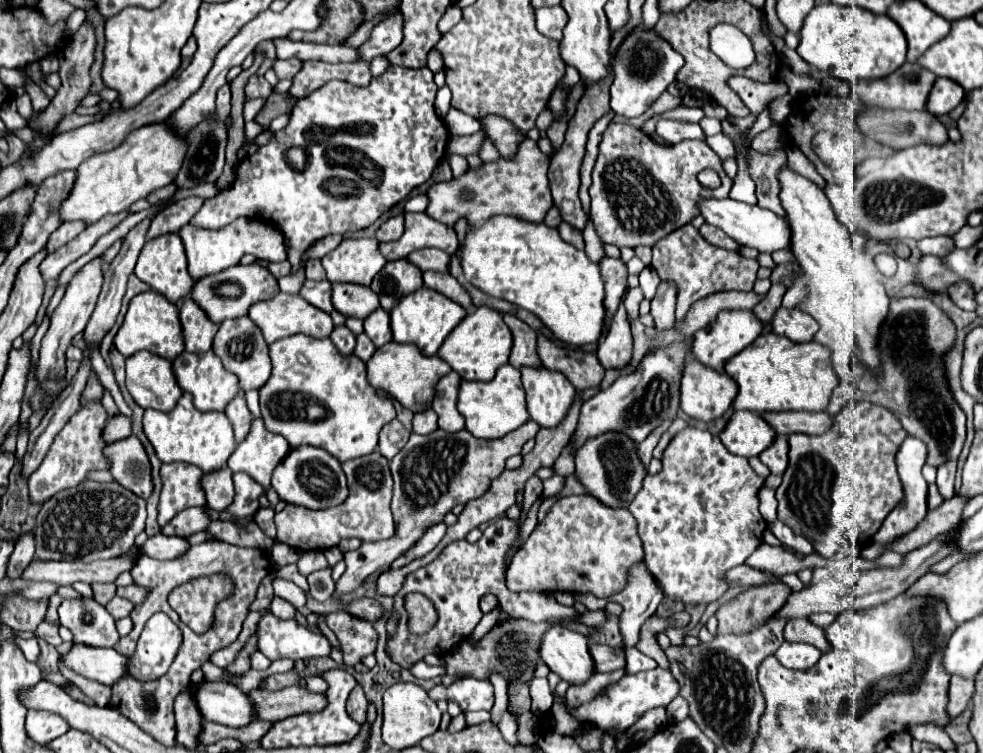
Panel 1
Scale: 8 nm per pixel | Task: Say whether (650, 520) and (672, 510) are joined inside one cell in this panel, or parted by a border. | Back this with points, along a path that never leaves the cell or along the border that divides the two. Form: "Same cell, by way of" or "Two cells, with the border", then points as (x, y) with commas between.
Same cell, by way of (662, 517)

